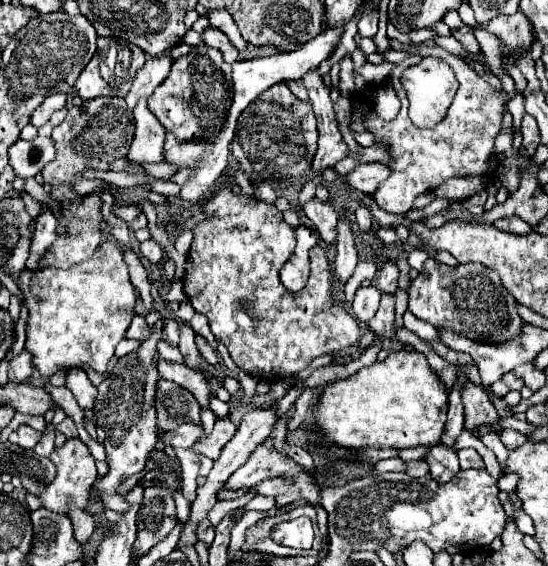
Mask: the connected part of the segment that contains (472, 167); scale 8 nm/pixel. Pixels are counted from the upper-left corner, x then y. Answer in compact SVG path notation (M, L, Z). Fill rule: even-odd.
M432 47L422 53L424 55L414 55L406 61L394 65L394 69L390 71L392 85L398 91L398 95L402 97L400 115L394 121L382 121L376 117L376 113L370 107L366 107L366 111L364 111L366 113L364 121L366 121L368 131L372 131L376 135L376 143L388 143L392 159L394 159L392 163L388 163L392 169L392 175L378 187L378 193L374 193L378 207L388 213L400 213L400 215L406 213L414 205L414 199L418 195L438 189L444 181L448 181L452 177L470 177L470 175L472 177L492 177L494 167L490 165L490 157L496 153L494 141L502 127L502 117L504 117L504 111L508 109L508 101L510 101L510 95L506 91L494 89L468 63L464 63L460 57L446 53L446 49ZM428 55L440 57L442 61L446 61L454 69L460 87L458 87L458 93L456 93L446 117L430 129L420 129L408 117L408 111L406 111L408 99L406 99L406 91L402 89L400 75ZM476 123L478 123L478 135L474 135Z

